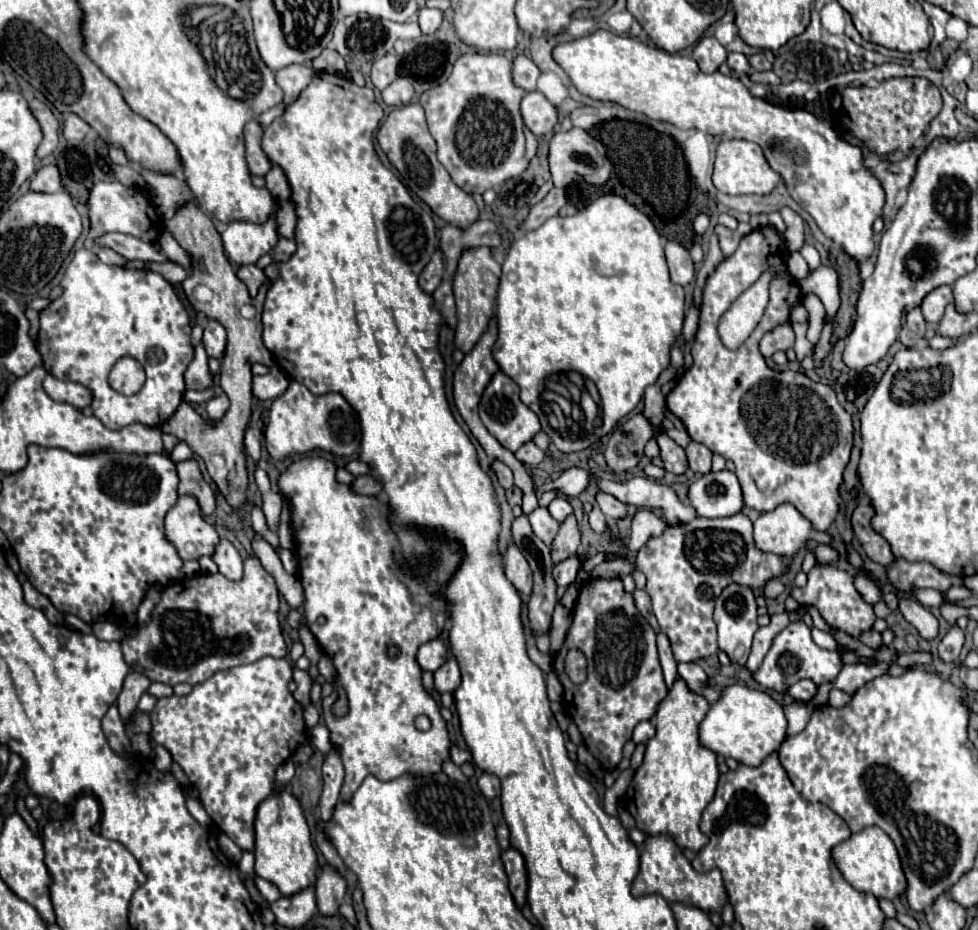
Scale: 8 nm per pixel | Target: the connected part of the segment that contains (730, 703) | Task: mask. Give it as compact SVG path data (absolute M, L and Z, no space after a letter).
M731 684L721 690L719 700L709 706L707 716L699 724L699 742L715 754L731 756L747 766L759 766L765 756L769 756L773 750L779 750L785 740L785 728L787 720L783 706L767 692Z

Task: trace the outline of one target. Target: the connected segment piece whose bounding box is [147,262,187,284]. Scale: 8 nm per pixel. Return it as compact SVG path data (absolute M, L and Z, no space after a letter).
M165 262L165 264L147 264L147 268L153 270L153 272L163 274L163 278L169 280L171 284L181 284L183 278L187 278L187 272L185 272L179 264L175 264L175 262Z

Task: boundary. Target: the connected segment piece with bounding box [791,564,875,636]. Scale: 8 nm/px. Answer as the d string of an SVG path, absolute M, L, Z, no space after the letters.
M815 566L809 574L807 574L809 582L805 588L795 588L791 590L791 596L799 602L799 604L811 604L819 610L819 614L823 616L823 620L835 628L841 628L845 632L849 632L851 636L857 636L865 630L869 630L875 622L875 612L873 608L861 598L861 594L855 590L853 586L853 576L835 568L835 566Z

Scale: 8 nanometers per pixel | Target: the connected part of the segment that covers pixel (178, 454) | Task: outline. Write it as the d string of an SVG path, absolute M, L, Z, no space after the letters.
M185 442L177 444L177 448L173 450L173 456L171 456L173 462L183 462L183 460L191 460L191 458L195 458L195 454L191 452L191 448Z

